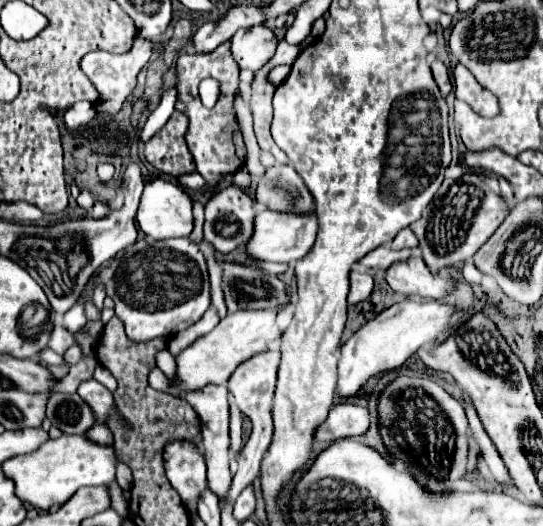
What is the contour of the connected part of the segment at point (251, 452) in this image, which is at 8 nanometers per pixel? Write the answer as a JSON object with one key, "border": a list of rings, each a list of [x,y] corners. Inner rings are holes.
{"border":[[[262,352],[252,356],[250,360],[242,362],[234,374],[228,380],[228,390],[234,396],[236,406],[240,408],[242,414],[246,414],[252,420],[252,434],[248,438],[248,442],[244,444],[240,456],[238,456],[238,472],[232,478],[230,490],[224,496],[224,502],[234,504],[236,498],[240,496],[240,492],[252,484],[252,480],[260,474],[260,462],[262,456],[266,454],[266,450],[272,444],[272,434],[274,434],[274,426],[272,426],[272,398],[274,398],[274,388],[276,388],[276,370],[278,370],[278,362],[280,362],[280,352]]]}

